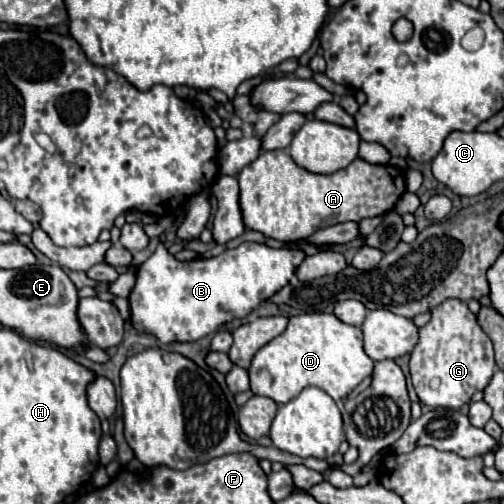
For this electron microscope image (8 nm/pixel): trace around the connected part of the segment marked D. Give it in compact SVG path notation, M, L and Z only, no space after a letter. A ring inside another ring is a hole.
M304 313L290 319L286 331L264 345L248 369L254 395L274 399L278 405L294 399L304 387L314 385L326 391L334 401L348 393L368 375L374 361L362 349L362 329L342 323L334 313Z

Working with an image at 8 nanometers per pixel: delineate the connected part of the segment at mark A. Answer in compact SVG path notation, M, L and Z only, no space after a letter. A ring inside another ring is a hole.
M278 149L278 151L264 151L256 161L246 165L240 175L240 207L242 207L242 217L248 229L260 231L266 237L272 237L276 241L298 241L310 237L314 231L346 223L346 221L362 221L364 217L382 217L384 213L392 211L396 201L404 195L406 191L406 179L404 171L394 165L372 165L360 157L356 157L346 169L340 169L330 175L316 175L310 173L302 167L298 167L292 157Z

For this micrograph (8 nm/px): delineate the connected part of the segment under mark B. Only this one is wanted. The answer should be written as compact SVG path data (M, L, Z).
M242 243L212 259L176 261L164 245L144 261L136 273L136 285L128 297L134 327L150 333L162 343L196 341L214 333L232 317L246 317L262 301L278 293L302 263L304 253L294 249L272 249L262 243Z

